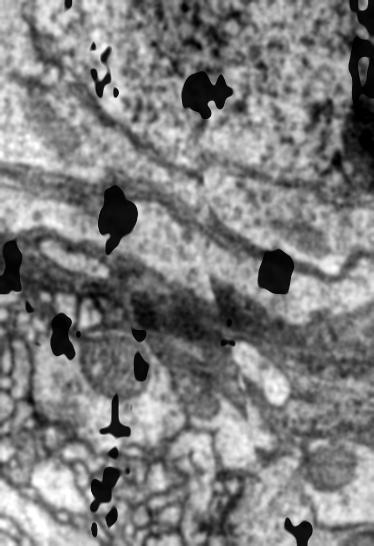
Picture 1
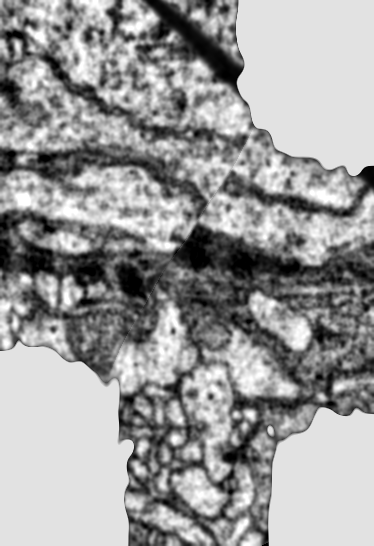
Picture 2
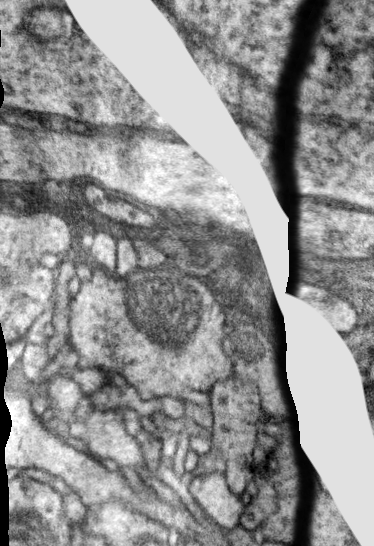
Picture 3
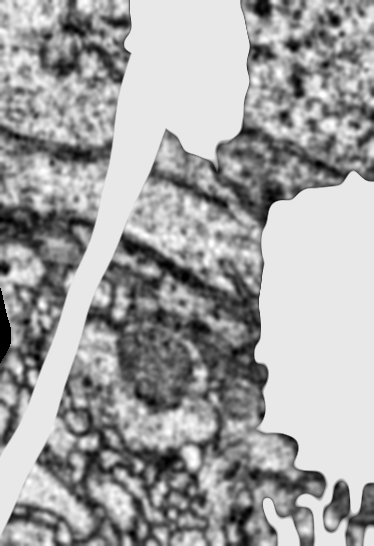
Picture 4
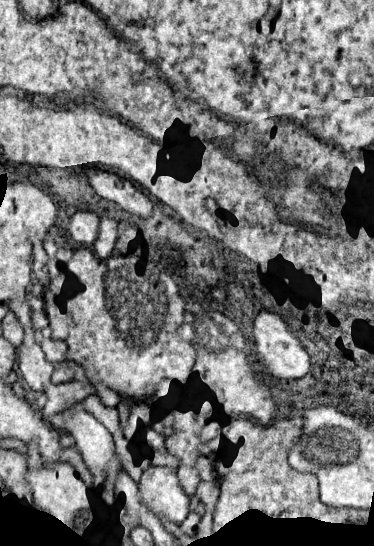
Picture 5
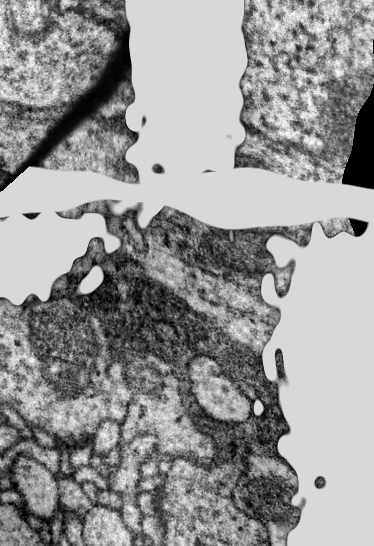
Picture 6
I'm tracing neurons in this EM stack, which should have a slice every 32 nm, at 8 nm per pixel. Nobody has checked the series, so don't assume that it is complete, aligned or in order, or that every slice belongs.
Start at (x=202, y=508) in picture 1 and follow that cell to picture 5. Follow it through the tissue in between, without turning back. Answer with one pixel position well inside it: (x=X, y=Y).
(x=187, y=443)

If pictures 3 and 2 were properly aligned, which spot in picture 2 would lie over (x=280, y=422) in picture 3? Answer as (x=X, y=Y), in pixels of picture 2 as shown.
(x=254, y=405)

